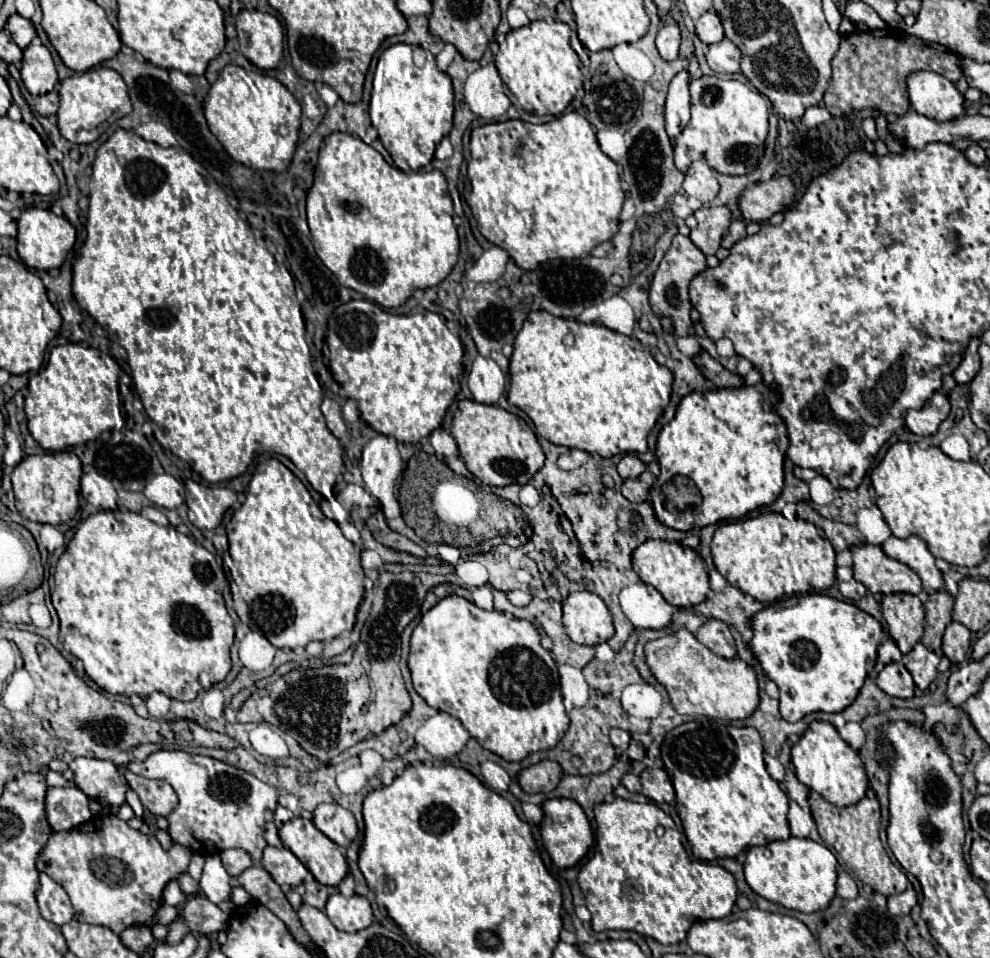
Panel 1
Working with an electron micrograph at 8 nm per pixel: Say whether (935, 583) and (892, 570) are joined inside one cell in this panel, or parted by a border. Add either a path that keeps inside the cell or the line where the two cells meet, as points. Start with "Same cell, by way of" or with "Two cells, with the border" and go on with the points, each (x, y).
Two cells, with the border (881, 546), (883, 553), (887, 557), (904, 563), (917, 573), (922, 581), (924, 593)

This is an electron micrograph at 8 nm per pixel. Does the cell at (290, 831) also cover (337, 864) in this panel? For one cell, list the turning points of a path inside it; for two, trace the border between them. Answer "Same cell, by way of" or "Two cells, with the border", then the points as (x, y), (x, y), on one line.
Same cell, by way of (300, 835), (311, 846), (327, 862)

